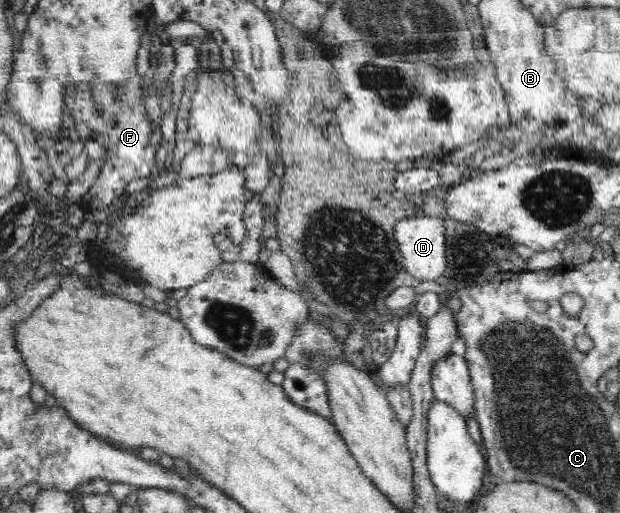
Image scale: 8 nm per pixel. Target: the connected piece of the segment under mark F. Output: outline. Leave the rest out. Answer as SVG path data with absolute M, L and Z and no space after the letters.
M120 84L110 90L107 88L96 95L90 95L88 103L84 103L84 94L81 92L71 94L70 90L67 93L69 94L67 104L71 108L74 123L79 128L76 139L83 143L88 160L99 157L106 159L95 184L82 197L81 207L87 211L111 203L115 197L123 193L127 184L137 177L153 175L154 182L150 183L149 187L150 190L155 190L170 186L180 176L171 169L170 174L157 176L157 172L161 172L164 168L164 166L157 168L153 163L160 147L161 130L153 128L151 122L145 118L144 107L139 104L143 97L139 87L131 85L125 87L124 91L123 86L124 84Z

